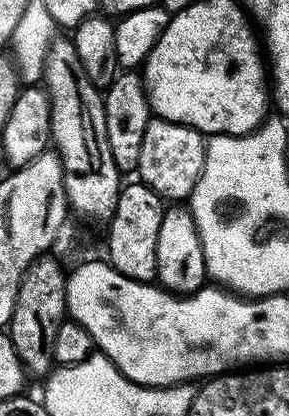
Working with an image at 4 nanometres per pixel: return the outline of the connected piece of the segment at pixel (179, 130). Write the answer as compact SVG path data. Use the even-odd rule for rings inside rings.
M151 117L141 140L138 178L164 201L183 201L197 185L207 160L207 144L202 131L174 123L169 119Z

